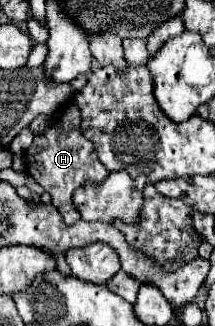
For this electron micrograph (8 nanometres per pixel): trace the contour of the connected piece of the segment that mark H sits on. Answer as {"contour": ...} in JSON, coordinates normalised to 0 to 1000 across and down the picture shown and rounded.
{"contour":[[[321,310],[247,383],[209,396],[209,408],[172,414],[144,457],[126,463],[126,531],[237,598],[247,629],[302,672],[302,684],[367,678],[358,635],[340,629],[340,586],[377,574],[395,555],[479,555],[507,525],[470,494],[451,494],[451,463],[433,457],[433,439],[395,426],[377,408],[377,347],[340,310]]]}

